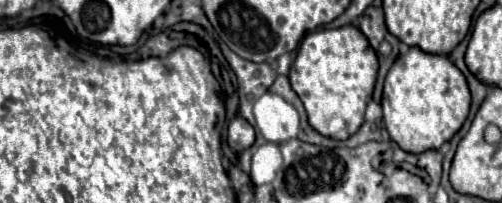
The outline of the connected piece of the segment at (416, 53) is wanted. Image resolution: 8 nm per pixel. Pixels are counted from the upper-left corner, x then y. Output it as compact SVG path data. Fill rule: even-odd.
M411 47L409 53L397 57L393 67L389 69L385 77L381 105L383 105L383 123L385 123L385 129L389 131L389 137L401 149L407 149L407 153L425 153L427 149L439 149L461 129L463 121L469 115L471 93L463 73L451 63L449 57L429 55L429 53L423 53L419 47Z

